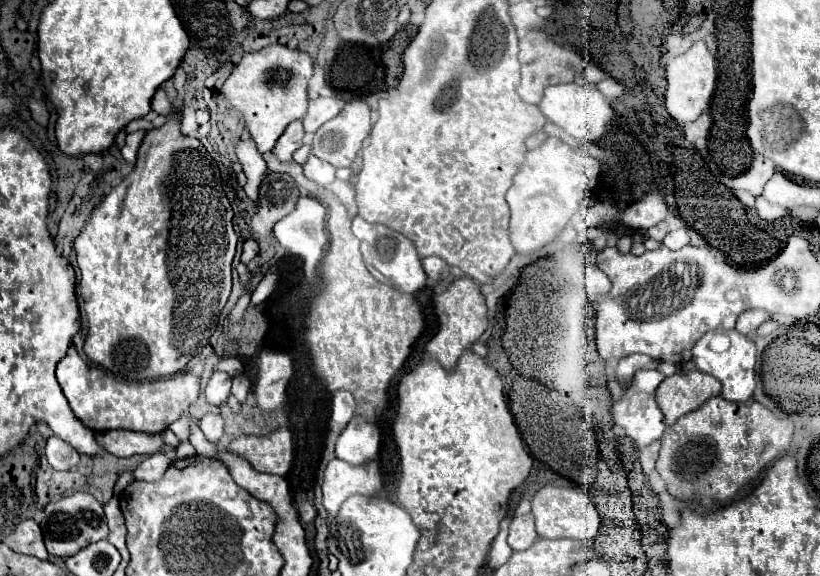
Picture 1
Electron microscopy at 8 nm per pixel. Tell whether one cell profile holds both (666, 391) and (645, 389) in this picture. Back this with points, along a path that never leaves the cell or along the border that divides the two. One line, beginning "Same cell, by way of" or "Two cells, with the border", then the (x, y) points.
Two cells, with the border (666, 378), (655, 390), (655, 400), (665, 417), (666, 427)

